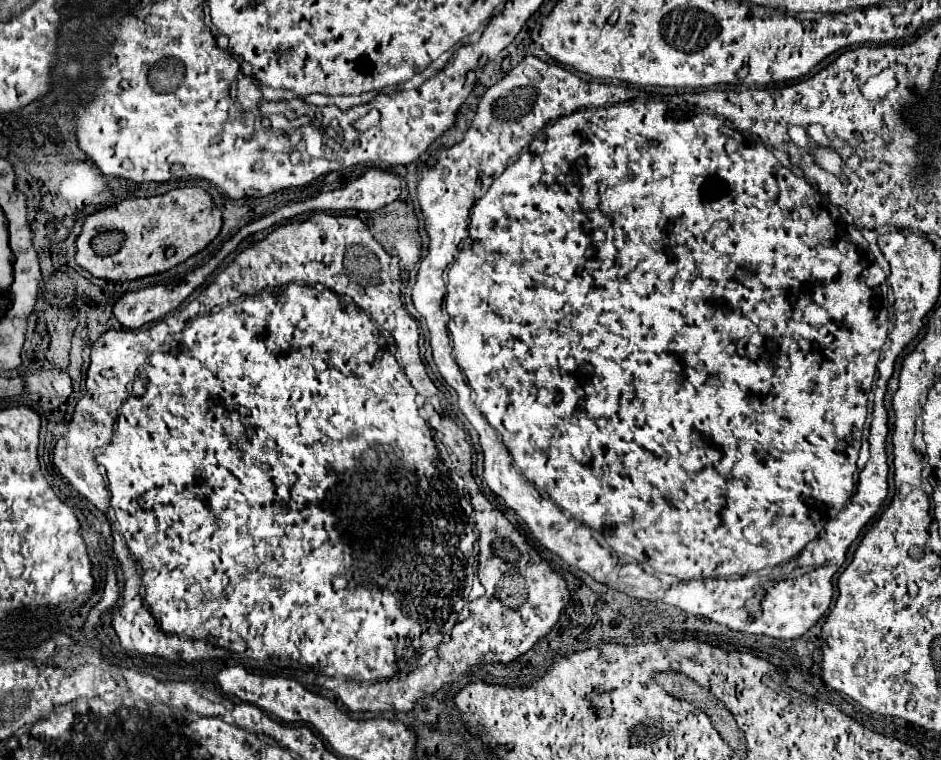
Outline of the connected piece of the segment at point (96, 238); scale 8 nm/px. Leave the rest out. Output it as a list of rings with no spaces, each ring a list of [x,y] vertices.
[[[182,187],[158,197],[146,197],[146,199],[126,199],[122,203],[110,205],[86,217],[82,225],[82,233],[76,239],[76,263],[98,279],[134,281],[148,275],[164,273],[180,265],[188,257],[196,255],[218,235],[220,227],[222,227],[222,215],[212,203],[212,197],[200,187]]]

